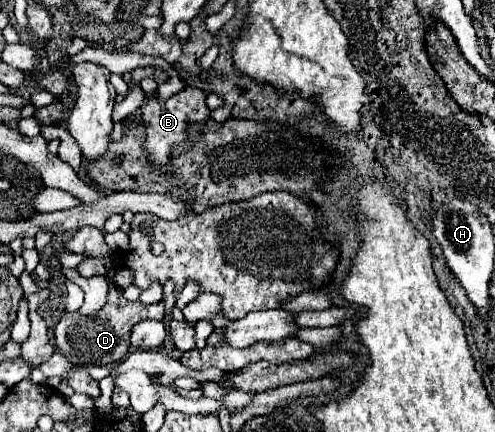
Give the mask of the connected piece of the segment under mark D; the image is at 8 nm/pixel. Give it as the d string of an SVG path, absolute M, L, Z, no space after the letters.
M109 280L109 296L105 306L91 316L83 316L79 312L65 312L55 326L55 344L73 364L111 368L129 354L131 328L145 318L163 320L165 318L163 302L157 304L129 302L123 298L123 288L117 286L113 280Z

